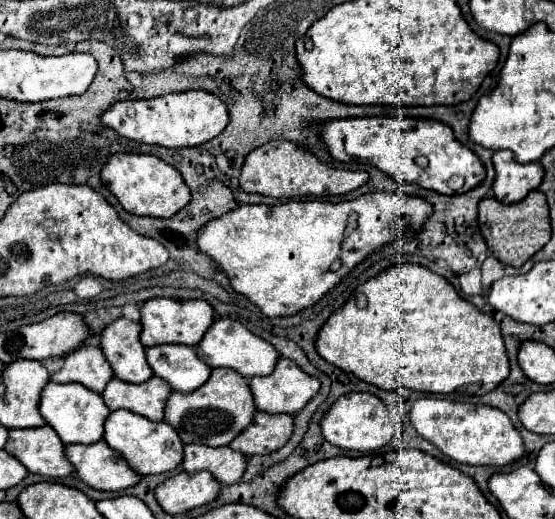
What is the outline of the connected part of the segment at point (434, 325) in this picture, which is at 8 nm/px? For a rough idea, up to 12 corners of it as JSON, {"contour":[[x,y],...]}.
{"contour":[[421,265],[387,269],[317,351],[379,389],[485,395],[499,323]]}

